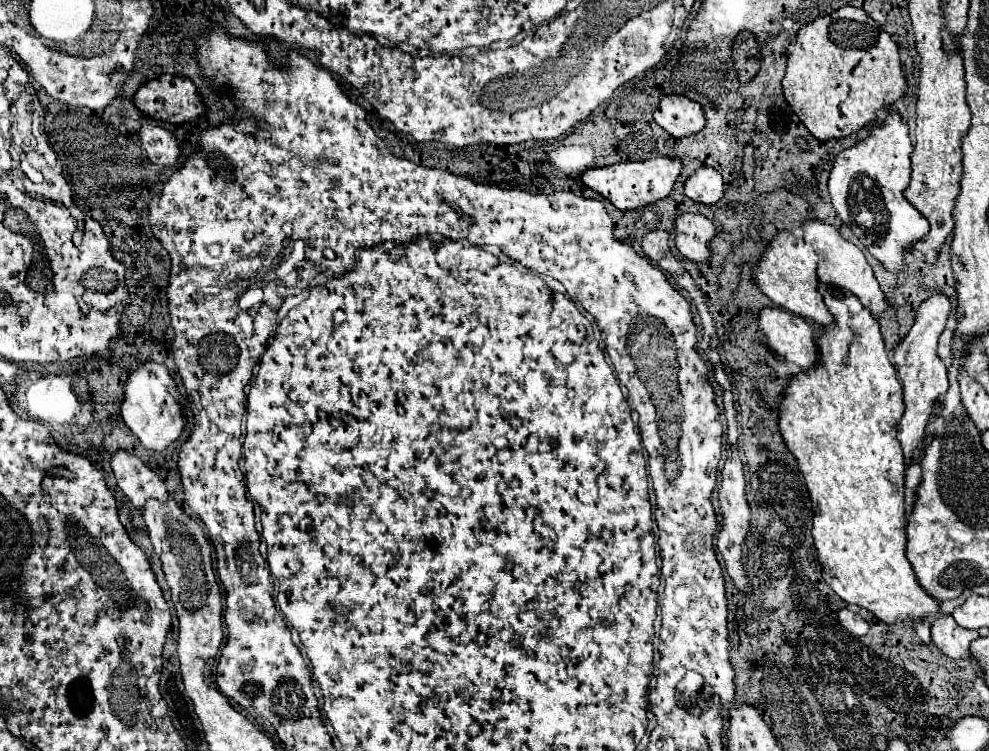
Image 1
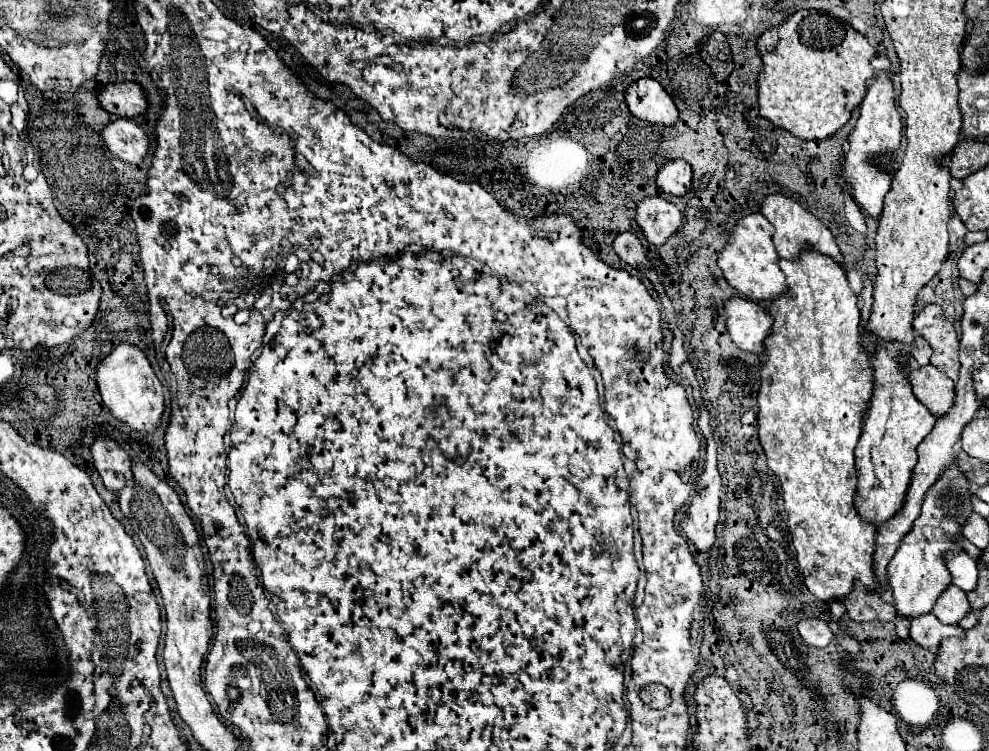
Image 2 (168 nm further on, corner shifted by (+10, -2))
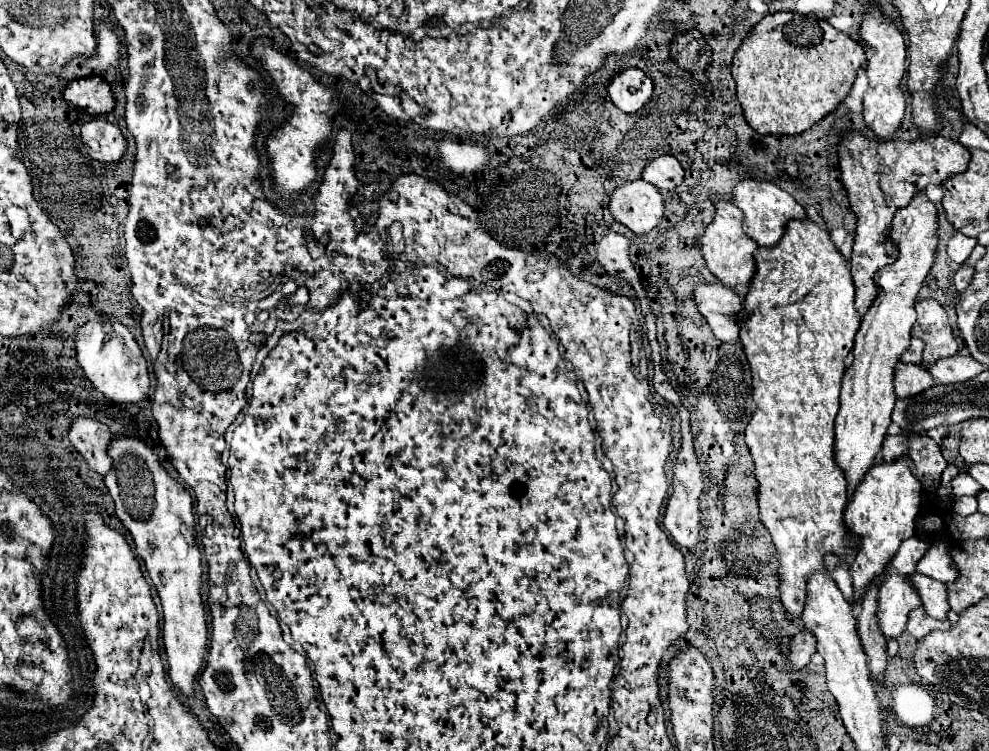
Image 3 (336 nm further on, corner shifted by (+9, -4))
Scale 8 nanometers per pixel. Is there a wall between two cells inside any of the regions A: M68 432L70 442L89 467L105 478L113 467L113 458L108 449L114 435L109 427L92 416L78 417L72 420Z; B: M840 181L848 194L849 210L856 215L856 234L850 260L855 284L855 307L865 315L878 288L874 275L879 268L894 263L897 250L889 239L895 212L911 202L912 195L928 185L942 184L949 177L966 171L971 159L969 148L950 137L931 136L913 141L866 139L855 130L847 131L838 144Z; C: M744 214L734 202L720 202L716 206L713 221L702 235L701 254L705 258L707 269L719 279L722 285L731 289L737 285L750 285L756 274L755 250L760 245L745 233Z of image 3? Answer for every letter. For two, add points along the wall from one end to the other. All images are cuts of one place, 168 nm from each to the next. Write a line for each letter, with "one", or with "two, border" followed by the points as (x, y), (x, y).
A: one
B: one
C: one

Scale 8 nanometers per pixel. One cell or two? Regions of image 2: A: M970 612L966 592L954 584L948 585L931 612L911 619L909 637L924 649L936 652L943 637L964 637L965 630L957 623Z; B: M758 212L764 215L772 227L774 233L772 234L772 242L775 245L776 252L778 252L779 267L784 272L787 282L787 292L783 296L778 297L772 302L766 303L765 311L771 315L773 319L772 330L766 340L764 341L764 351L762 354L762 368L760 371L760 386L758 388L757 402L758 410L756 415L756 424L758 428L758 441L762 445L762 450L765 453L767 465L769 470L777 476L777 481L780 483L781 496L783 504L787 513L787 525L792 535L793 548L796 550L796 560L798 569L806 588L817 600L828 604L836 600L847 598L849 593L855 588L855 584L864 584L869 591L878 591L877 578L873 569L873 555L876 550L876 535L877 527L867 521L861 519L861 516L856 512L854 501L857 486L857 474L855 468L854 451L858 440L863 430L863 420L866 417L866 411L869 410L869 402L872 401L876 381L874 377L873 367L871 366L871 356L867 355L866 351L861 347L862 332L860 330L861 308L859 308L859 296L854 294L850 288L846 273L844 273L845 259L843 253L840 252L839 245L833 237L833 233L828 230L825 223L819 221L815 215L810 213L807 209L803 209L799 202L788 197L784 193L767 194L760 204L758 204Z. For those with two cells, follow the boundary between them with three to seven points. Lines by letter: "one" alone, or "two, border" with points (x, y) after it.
A: two, border (931, 611), (942, 622), (956, 624)
B: two, border (780, 258), (796, 260), (801, 251), (812, 247), (825, 255), (829, 255), (842, 265)

